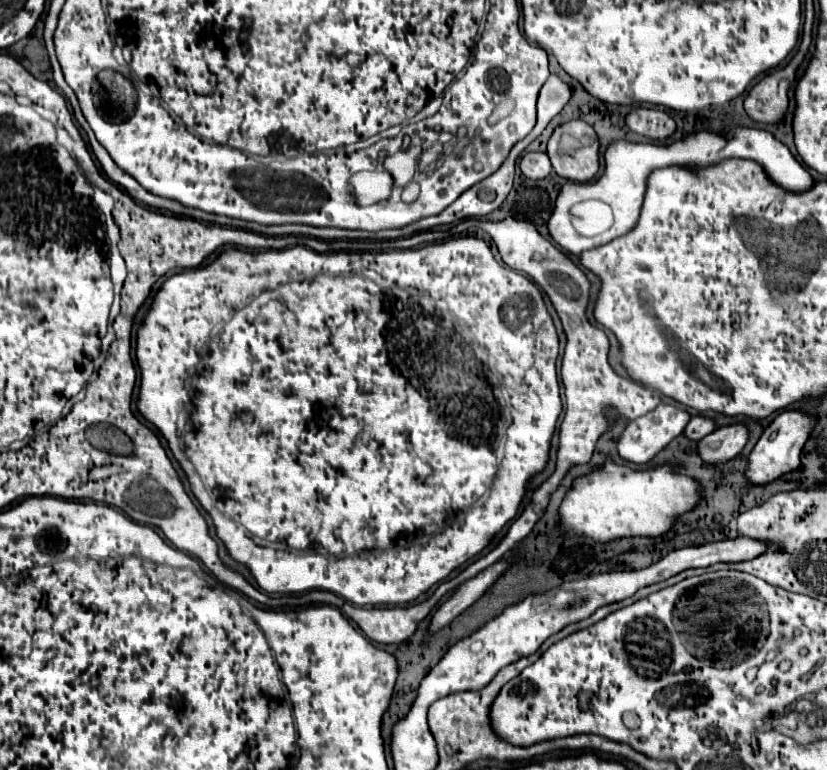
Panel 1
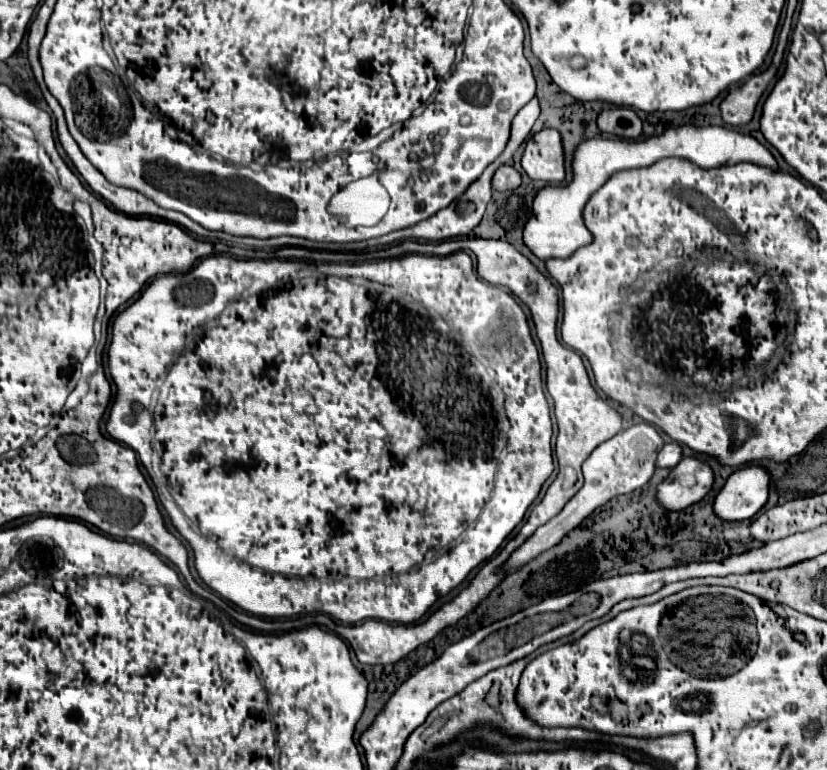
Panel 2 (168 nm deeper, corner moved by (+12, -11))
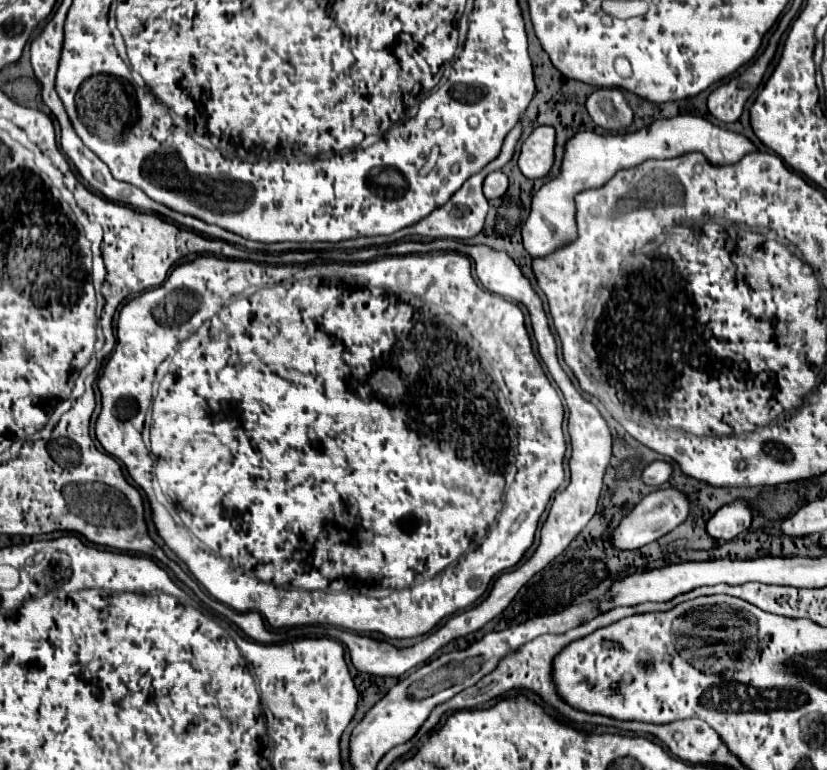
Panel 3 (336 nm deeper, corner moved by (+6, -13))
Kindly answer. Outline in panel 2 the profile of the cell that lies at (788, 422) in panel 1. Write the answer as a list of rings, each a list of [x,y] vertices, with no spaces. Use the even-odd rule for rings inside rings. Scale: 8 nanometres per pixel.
[[[757,463],[737,467],[719,495],[715,497],[715,513],[725,521],[745,521],[757,515],[767,503],[771,473]]]

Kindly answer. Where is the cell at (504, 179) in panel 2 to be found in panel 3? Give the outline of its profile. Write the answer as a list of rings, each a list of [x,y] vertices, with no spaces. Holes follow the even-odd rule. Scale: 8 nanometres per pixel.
[[[493,171],[485,181],[483,181],[483,195],[487,199],[497,199],[501,197],[509,187],[509,179],[501,171]]]

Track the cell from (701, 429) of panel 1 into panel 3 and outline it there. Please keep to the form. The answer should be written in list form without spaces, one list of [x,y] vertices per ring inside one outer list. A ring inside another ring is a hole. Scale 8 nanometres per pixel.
[[[655,461],[651,465],[647,465],[641,473],[641,479],[645,485],[663,485],[667,483],[671,477],[671,465],[665,461]]]

